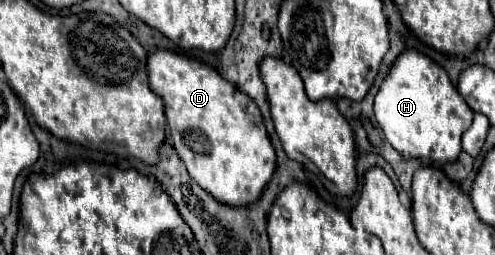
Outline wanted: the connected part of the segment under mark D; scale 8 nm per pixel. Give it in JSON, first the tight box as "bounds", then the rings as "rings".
{"bounds":[147,50,275,206],"rings":[[[155,50],[153,54],[149,54],[147,74],[151,90],[165,102],[165,118],[173,140],[173,148],[187,166],[189,176],[197,184],[201,184],[203,190],[213,194],[219,202],[225,202],[229,206],[253,204],[261,196],[261,190],[267,186],[275,170],[275,150],[267,136],[259,106],[235,84],[227,82],[209,64],[185,58],[181,54],[173,54],[169,50]]]}

